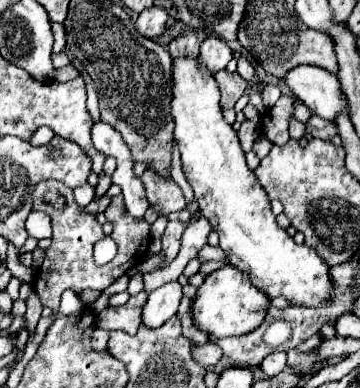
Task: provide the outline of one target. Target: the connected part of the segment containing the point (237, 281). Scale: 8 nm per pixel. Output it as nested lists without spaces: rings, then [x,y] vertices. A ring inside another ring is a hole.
[[[233,265],[221,267],[211,275],[207,275],[205,283],[197,289],[197,297],[193,301],[195,325],[205,333],[215,335],[217,339],[255,331],[263,323],[265,311],[267,311],[267,295],[259,293],[259,289],[249,285],[249,277],[239,273],[239,269],[235,269]]]

